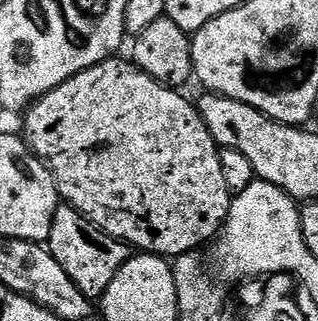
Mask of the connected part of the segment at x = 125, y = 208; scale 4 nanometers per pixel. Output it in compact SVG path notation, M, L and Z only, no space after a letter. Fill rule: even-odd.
M112 58L89 70L81 70L81 74L61 82L61 86L49 90L49 94L36 100L30 108L26 109L25 115L22 117L24 120L21 135L27 145L31 147L32 152L46 164L48 170L53 174L55 184L59 187L60 197L72 208L76 208L86 220L96 224L114 240L121 240L132 249L164 258L174 258L183 256L186 252L195 252L206 240L211 242L218 237L223 223L227 221L227 212L231 209L233 194L225 186L225 174L221 174L221 158L219 157L221 149L209 134L198 107L192 101L190 104L182 96L184 94L182 91L169 88L166 84L159 84L152 76L140 70L130 59L119 59Z

